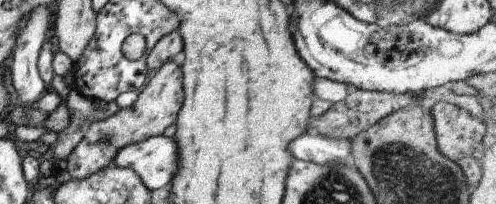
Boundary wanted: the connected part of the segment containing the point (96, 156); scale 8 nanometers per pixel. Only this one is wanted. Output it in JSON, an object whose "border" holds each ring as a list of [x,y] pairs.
{"border":[[[178,30],[162,36],[156,45],[143,58],[148,71],[158,69],[146,87],[130,107],[120,108],[103,120],[94,120],[83,132],[82,141],[67,157],[67,171],[73,178],[84,179],[113,163],[114,156],[127,145],[141,142],[152,136],[162,136],[164,130],[175,123],[185,95],[183,90],[183,71],[172,57],[183,50],[183,37]]]}

